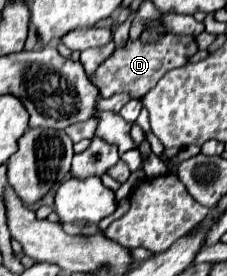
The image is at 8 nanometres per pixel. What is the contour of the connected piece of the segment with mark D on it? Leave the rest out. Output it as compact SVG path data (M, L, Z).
M166 33L162 39L158 39L154 43L144 43L140 39L136 39L136 41L128 39L124 45L116 47L116 51L114 51L114 43L106 43L104 47L96 47L96 49L86 49L80 57L80 63L84 65L86 71L94 71L94 67L98 67L90 75L90 81L92 81L92 85L96 85L100 89L100 95L104 99L108 99L116 93L122 93L122 91L130 93L132 99L142 99L162 79L162 75L166 71L186 65L188 57L194 55L196 51L198 51L198 47L196 47L194 37Z

